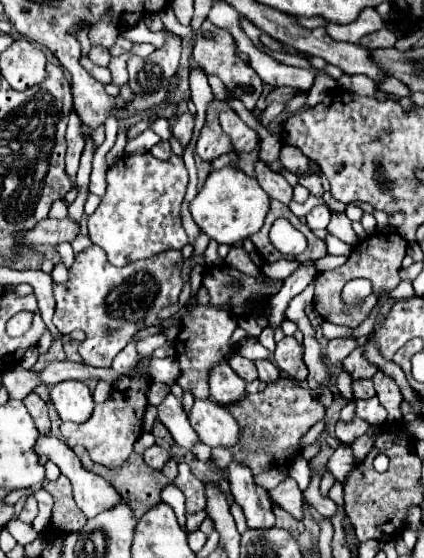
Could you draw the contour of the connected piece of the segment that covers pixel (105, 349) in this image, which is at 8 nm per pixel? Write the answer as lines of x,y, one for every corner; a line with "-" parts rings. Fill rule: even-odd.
91,245
81,253
75,253
75,261
69,267
69,279
65,283
53,283
53,295
57,301
53,323
57,325
59,331
73,331
73,329
83,329
87,339
79,345
79,355
83,357
85,363
91,367
109,367
113,357
127,345
129,337
149,325
159,325
157,313
167,307
177,303
179,293
183,289
181,281
181,269
183,269
183,253
181,251
163,251
155,257
133,261
125,267
115,267
107,261
105,251
101,247
-
103,327
111,327
113,333
107,335

